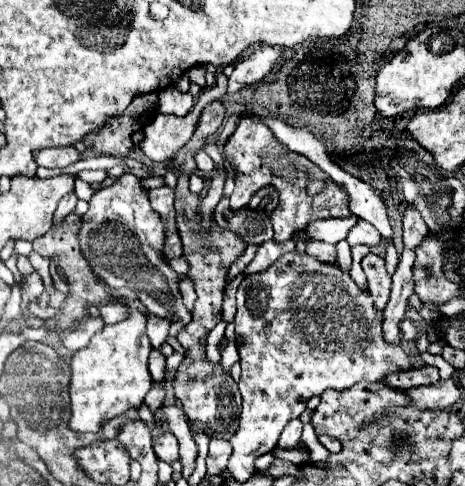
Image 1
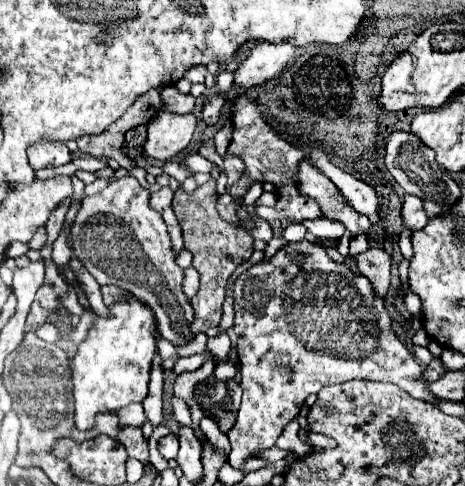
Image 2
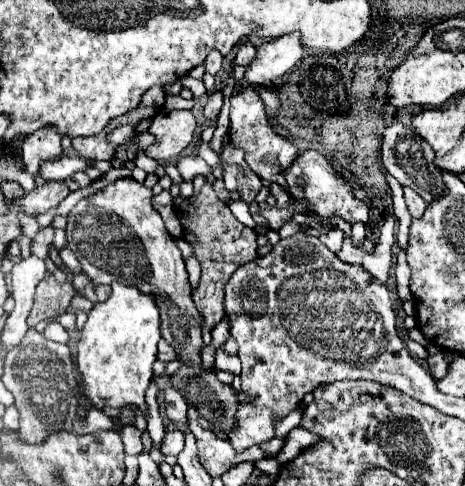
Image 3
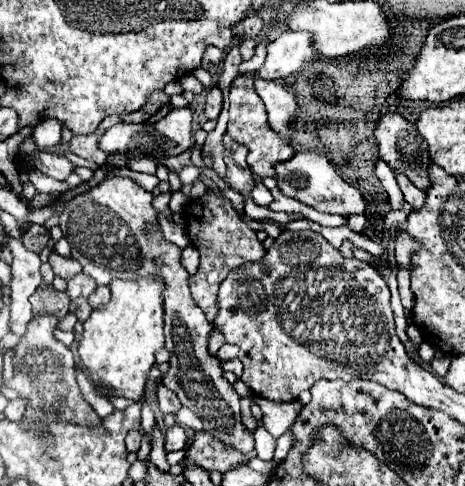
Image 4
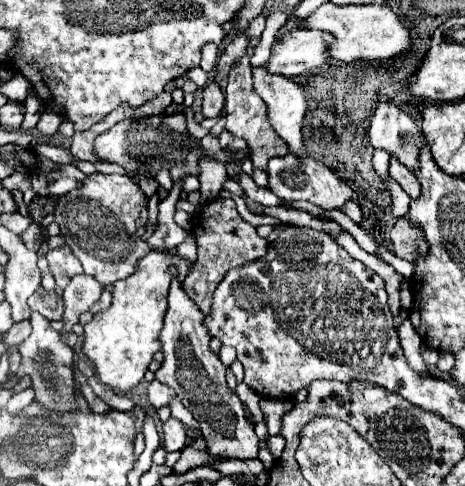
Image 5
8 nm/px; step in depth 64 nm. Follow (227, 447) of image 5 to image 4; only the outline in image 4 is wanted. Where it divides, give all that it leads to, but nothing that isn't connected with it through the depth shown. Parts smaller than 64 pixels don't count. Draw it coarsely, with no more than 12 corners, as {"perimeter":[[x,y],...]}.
{"perimeter":[[104,180],[60,216],[96,284],[164,284],[164,386],[242,454],[240,396],[208,354],[182,250],[152,192]]}

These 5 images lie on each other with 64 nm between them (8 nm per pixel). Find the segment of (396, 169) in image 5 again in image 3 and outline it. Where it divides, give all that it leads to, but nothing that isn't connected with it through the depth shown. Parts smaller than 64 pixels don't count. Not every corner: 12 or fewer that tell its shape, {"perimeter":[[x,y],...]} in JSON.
{"perimeter":[[404,188],[410,216],[422,218],[424,200],[412,188]]}

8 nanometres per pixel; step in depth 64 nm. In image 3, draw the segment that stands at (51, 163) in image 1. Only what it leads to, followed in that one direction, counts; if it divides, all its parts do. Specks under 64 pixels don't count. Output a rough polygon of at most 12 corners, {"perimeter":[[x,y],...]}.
{"perimeter":[[42,128],[24,140],[22,160],[30,174],[62,156],[60,136]]}

